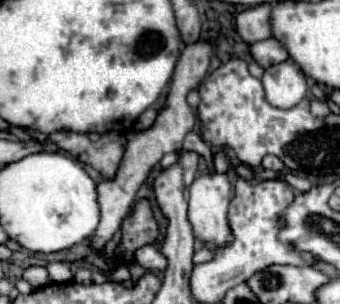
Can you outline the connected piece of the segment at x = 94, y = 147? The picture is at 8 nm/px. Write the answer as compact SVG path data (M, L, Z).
M67 131L53 132L48 138L79 162L93 166L97 172L101 172L103 178L115 176L125 150L123 134L117 132L101 134L97 142L91 142L85 134Z

